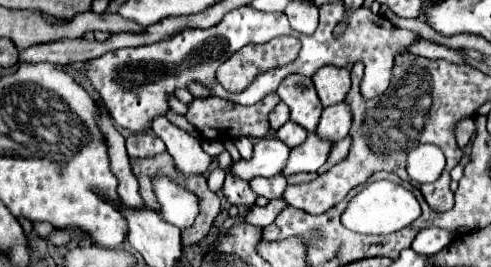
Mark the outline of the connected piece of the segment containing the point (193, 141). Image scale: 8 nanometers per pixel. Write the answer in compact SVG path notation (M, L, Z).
M156 116L150 124L150 130L164 140L166 152L172 156L178 172L184 176L206 174L208 166L212 164L212 156L202 150L200 138L194 138L192 134L176 128L164 116Z

